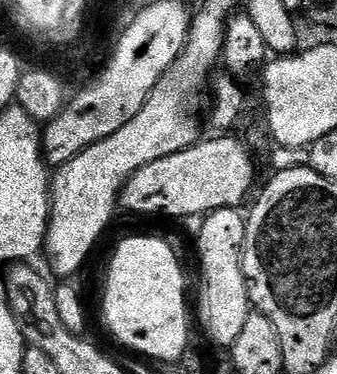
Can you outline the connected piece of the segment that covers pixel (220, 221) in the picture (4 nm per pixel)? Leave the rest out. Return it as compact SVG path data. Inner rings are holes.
M234 207L209 211L204 215L202 229L194 239L200 250L200 271L204 274L204 288L200 291L200 323L205 333L224 349L231 348L238 333L242 333L242 325L246 325L246 317L250 313L248 282L240 264L246 237L246 219L240 213Z

